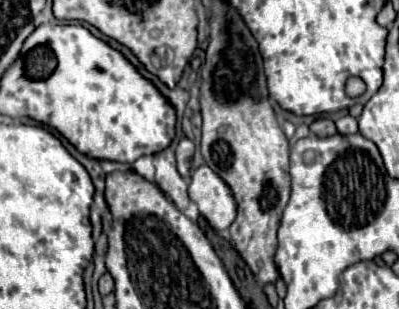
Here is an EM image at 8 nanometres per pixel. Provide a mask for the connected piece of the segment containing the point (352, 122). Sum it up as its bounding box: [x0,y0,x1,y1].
[337,116,359,134]

